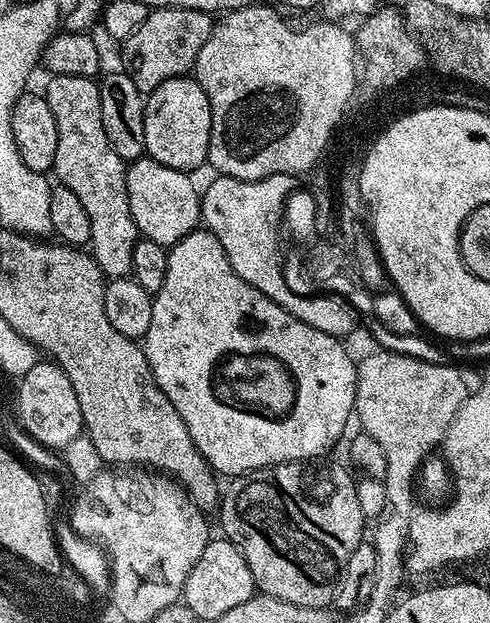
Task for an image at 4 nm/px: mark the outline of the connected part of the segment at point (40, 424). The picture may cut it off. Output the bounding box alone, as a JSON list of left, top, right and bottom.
[16,362,85,450]

